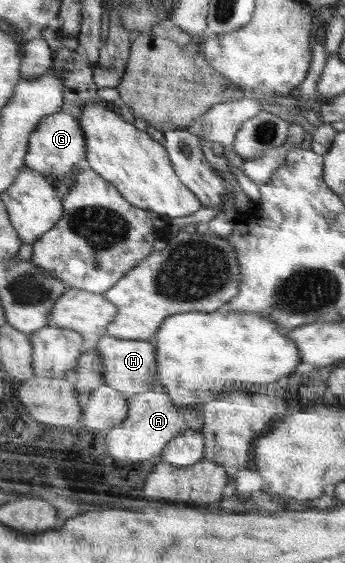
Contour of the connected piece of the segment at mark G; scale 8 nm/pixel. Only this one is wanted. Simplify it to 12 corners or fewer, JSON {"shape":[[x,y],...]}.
{"shape":[[60,110],[32,133],[25,165],[70,181],[85,158],[78,118]]}

